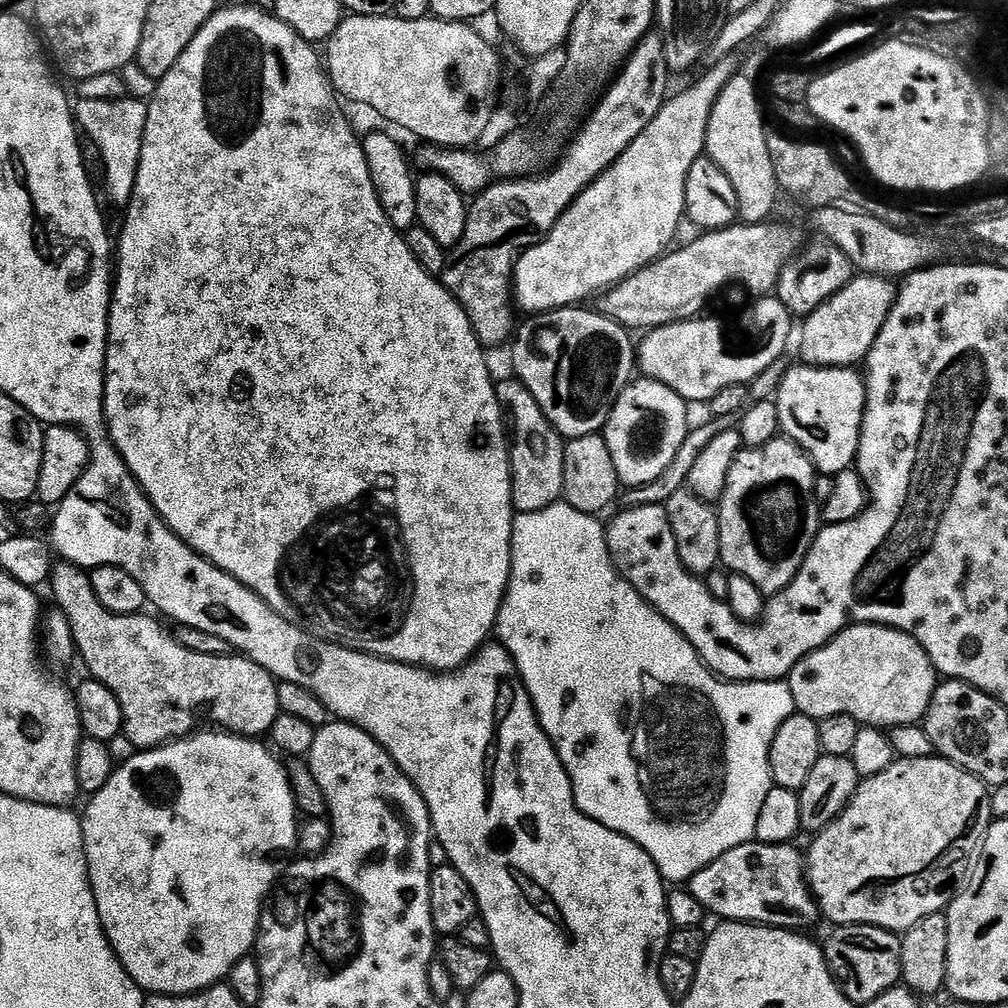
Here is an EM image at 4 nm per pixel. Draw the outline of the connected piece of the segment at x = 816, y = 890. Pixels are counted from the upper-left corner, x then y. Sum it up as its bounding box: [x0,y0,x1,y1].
[806,754,994,934]

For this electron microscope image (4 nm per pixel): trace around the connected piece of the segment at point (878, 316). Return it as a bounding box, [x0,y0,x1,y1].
[798,275,897,368]

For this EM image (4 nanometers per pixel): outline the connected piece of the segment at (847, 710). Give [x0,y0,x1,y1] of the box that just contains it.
[786,624,938,730]

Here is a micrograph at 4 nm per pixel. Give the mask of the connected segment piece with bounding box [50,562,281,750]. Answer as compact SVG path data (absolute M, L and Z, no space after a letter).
M67 562L57 565L50 572L55 607L66 618L66 622L70 622L72 642L75 651L80 651L80 656L88 667L87 675L102 682L102 686L106 686L114 694L114 698L118 698L118 706L122 706L124 719L122 734L130 738L136 749L151 750L187 738L201 726L215 726L229 734L249 738L263 737L263 732L264 735L271 733L274 722L281 714L276 689L278 681L275 676L271 676L266 669L246 656L211 656L186 650L186 646L179 644L171 631L167 632L159 624L161 621L155 615L119 616L106 610L106 606L98 602L92 577L85 569Z

